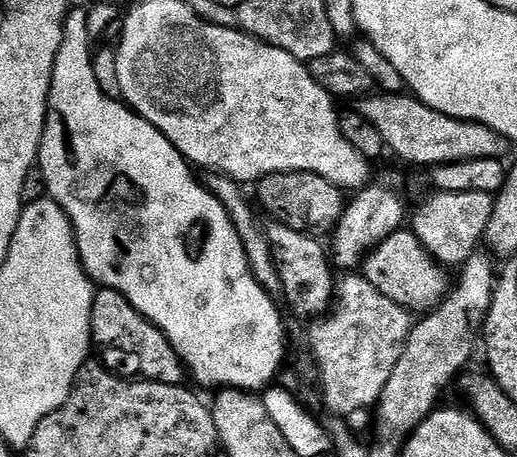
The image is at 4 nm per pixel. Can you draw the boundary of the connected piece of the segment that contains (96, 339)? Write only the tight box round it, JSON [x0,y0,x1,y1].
[92,289,186,387]

